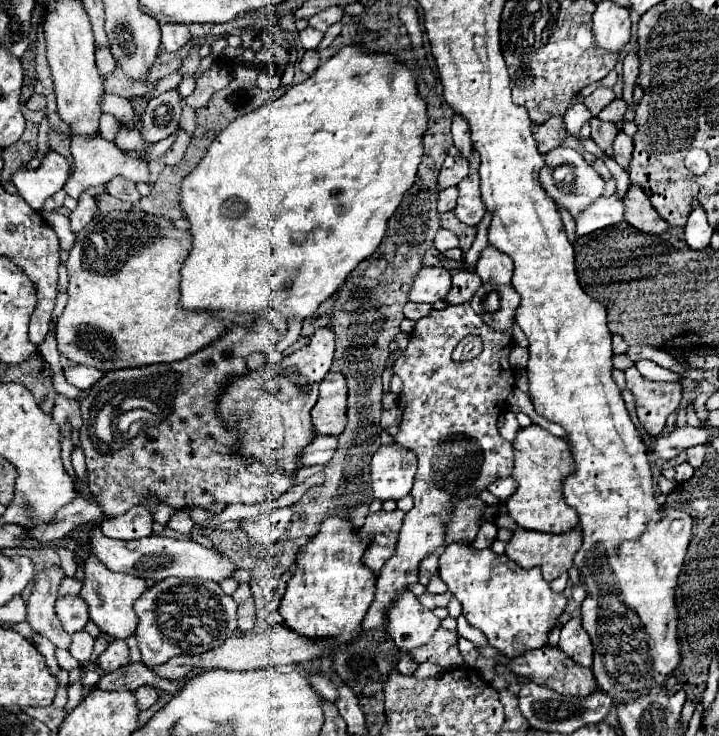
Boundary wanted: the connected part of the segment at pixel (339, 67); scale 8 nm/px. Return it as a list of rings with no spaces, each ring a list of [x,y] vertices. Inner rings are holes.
[[[355,45],[343,47],[335,57],[325,61],[307,81],[291,87],[285,95],[265,103],[261,109],[255,109],[253,113],[247,113],[231,121],[227,129],[223,129],[217,135],[217,139],[209,145],[201,163],[181,181],[181,187],[179,187],[179,207],[185,219],[189,221],[189,233],[193,239],[193,247],[181,267],[183,309],[209,311],[209,313],[217,313],[225,309],[225,311],[245,313],[253,317],[259,317],[265,309],[275,309],[287,321],[293,317],[297,317],[299,321],[311,317],[317,311],[317,307],[339,289],[345,277],[363,259],[373,255],[373,251],[379,247],[387,229],[387,219],[395,213],[403,195],[411,189],[415,181],[415,173],[423,157],[421,135],[425,133],[425,129],[427,129],[425,101],[417,95],[415,75],[407,67],[399,65],[399,59],[391,55],[365,53],[363,49]]]

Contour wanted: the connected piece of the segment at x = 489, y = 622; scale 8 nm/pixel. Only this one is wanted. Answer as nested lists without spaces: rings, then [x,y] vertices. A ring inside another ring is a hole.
[[[463,541],[443,549],[439,557],[439,577],[463,605],[463,615],[469,625],[481,629],[487,635],[489,645],[509,657],[545,645],[549,631],[555,627],[557,617],[567,605],[567,599],[561,593],[551,591],[539,569],[523,569],[491,549],[473,549],[471,543]]]

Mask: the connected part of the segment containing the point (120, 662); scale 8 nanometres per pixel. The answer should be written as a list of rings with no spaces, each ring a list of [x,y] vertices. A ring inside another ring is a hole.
[[[113,641],[113,643],[109,643],[105,653],[99,655],[97,663],[99,663],[99,667],[105,673],[111,673],[111,671],[117,671],[117,669],[129,665],[131,659],[129,659],[129,647],[127,647],[127,643],[125,641]]]

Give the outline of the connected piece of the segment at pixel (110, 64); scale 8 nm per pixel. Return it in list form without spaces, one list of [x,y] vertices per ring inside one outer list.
[[[109,47],[97,49],[95,59],[97,59],[97,69],[99,69],[101,77],[107,77],[107,75],[111,75],[115,71],[115,61],[113,61],[113,55],[111,55]]]

